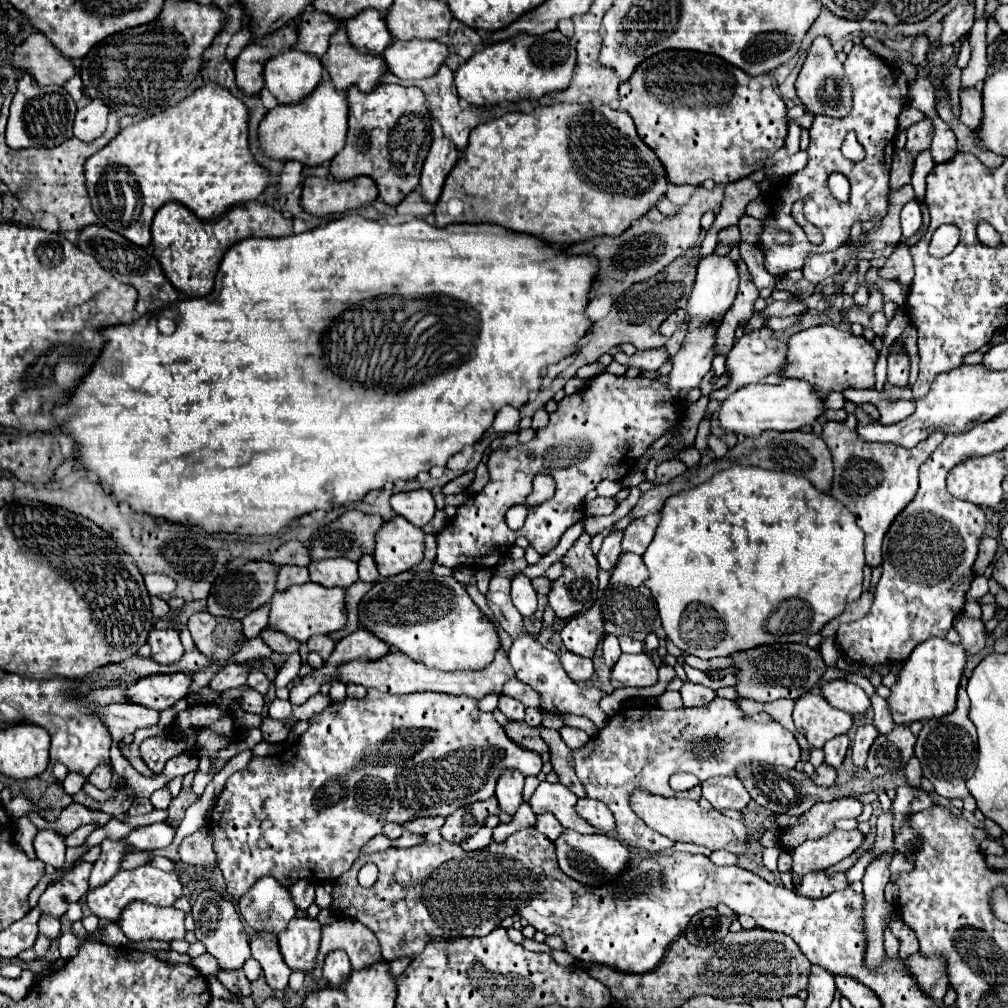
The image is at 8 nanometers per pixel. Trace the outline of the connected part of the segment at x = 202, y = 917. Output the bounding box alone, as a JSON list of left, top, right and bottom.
[192,890,250,970]

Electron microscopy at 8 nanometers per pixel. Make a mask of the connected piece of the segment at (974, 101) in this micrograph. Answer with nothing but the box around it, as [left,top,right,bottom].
[960,88,982,130]

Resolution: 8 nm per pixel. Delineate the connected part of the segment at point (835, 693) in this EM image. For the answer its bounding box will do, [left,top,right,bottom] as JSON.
[820,680,870,714]

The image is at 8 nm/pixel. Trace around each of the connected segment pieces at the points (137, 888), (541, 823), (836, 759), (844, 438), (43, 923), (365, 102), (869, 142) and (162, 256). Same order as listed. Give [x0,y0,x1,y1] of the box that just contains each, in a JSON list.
[[86,866,182,922],[536,814,564,840],[824,734,850,768],[822,418,944,568],[40,916,60,940],[330,84,432,206],[760,44,908,276],[152,200,292,296]]

